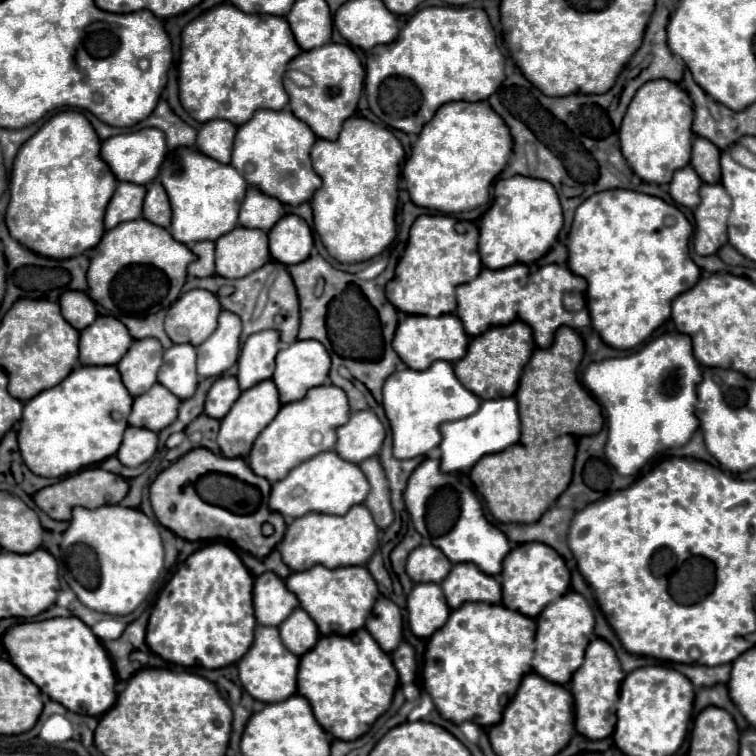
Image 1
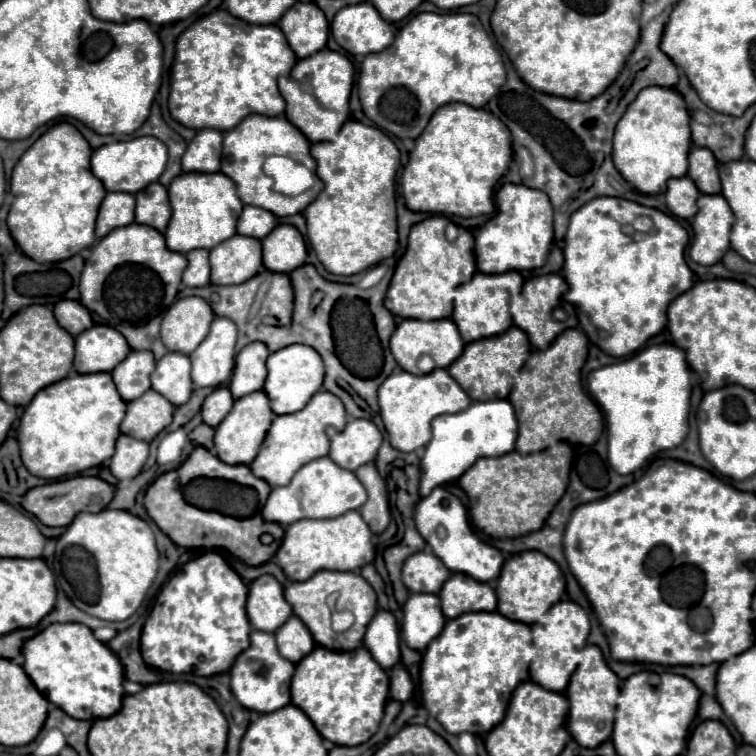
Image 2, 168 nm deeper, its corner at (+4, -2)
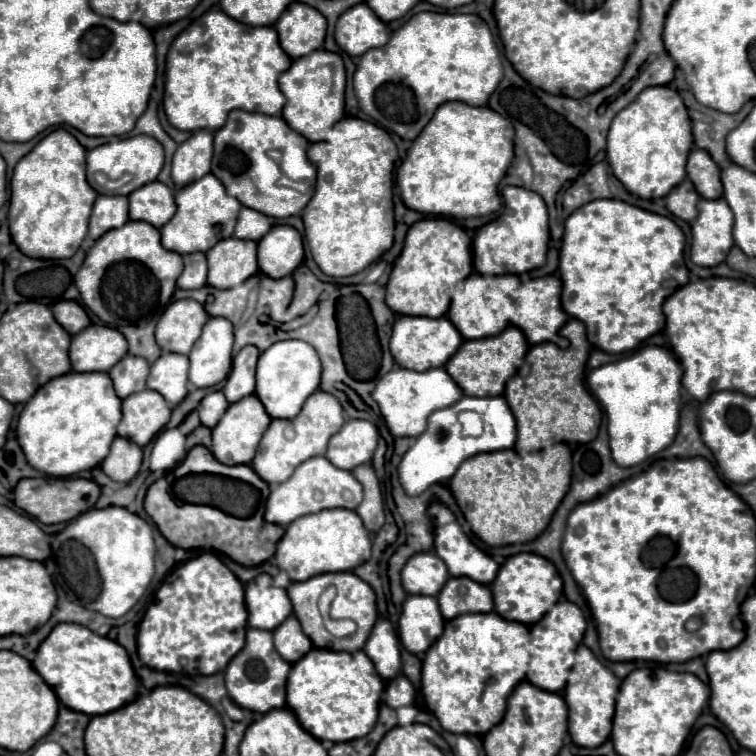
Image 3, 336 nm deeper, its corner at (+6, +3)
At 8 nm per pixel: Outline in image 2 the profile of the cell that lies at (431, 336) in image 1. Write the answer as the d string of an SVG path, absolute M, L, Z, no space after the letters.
M404 319L396 331L392 333L389 342L389 348L394 355L394 359L398 361L398 365L408 371L418 375L418 359L422 355L430 355L436 363L436 367L448 367L452 361L456 361L460 357L460 351L464 349L464 341L460 337L460 333L456 331L456 325L450 319L438 319L438 321L418 321L418 319Z

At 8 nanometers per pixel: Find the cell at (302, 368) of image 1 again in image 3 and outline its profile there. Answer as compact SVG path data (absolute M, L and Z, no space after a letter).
M282 340L264 350L256 368L256 396L272 418L294 418L306 398L318 390L320 358L316 350L302 340Z

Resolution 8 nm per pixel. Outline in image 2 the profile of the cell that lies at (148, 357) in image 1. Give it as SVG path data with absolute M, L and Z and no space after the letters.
M130 351L130 355L112 371L112 379L120 397L128 403L150 389L150 375L154 371L154 355L150 351Z

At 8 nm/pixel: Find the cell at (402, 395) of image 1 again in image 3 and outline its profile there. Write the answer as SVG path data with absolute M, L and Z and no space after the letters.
M394 368L390 370L390 374L377 379L372 398L377 402L392 436L416 438L426 430L428 416L442 406L452 406L454 402L458 402L458 398L462 398L462 390L444 368L430 368L426 372Z

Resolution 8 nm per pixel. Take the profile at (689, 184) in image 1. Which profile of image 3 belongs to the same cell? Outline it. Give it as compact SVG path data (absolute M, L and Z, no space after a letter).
M686 178L682 180L678 186L674 186L670 190L670 194L666 196L666 206L668 210L682 220L694 220L698 216L696 212L696 202L698 202L698 192L694 190L694 184Z

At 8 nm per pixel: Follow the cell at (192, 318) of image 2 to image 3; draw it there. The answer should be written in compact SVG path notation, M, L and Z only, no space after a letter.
M196 300L172 302L156 326L156 342L164 352L188 354L198 340L208 314Z

